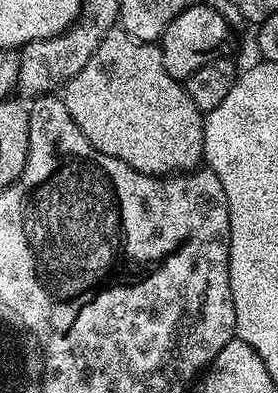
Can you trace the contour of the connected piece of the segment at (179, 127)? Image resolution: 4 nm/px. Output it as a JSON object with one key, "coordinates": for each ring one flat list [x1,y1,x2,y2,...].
{"coordinates":[[116,27,101,39,93,59,73,75,68,85,64,85,61,96,73,123,105,155,122,159,126,165,139,173,148,173,151,177,165,177,190,173,200,168,203,156,203,119,204,114,189,99,186,88,175,81,161,59,158,44,150,41,139,41,121,27]]}

